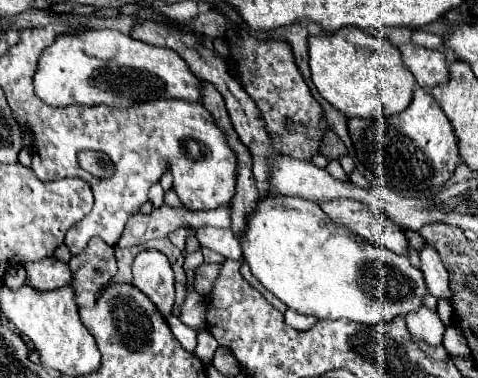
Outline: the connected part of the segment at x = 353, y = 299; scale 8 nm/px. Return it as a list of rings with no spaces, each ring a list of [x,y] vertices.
[[[269,192],[257,200],[257,208],[247,216],[247,228],[239,238],[243,260],[249,264],[251,274],[289,308],[315,316],[317,320],[351,320],[359,324],[389,322],[395,316],[405,316],[423,304],[427,292],[423,274],[409,264],[407,256],[395,254],[385,246],[375,246],[367,240],[359,244],[357,234],[345,226],[331,222],[331,218],[313,200],[301,196],[281,196]]]

